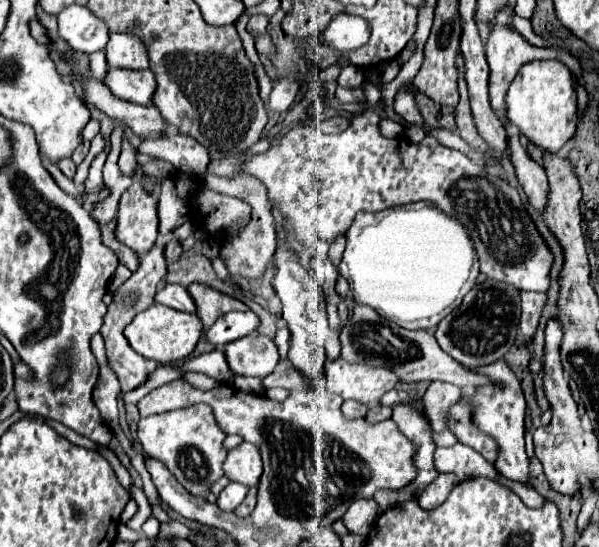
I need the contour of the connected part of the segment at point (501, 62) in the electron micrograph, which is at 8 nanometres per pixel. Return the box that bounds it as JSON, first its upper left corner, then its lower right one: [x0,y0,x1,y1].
[487,24,581,116]

